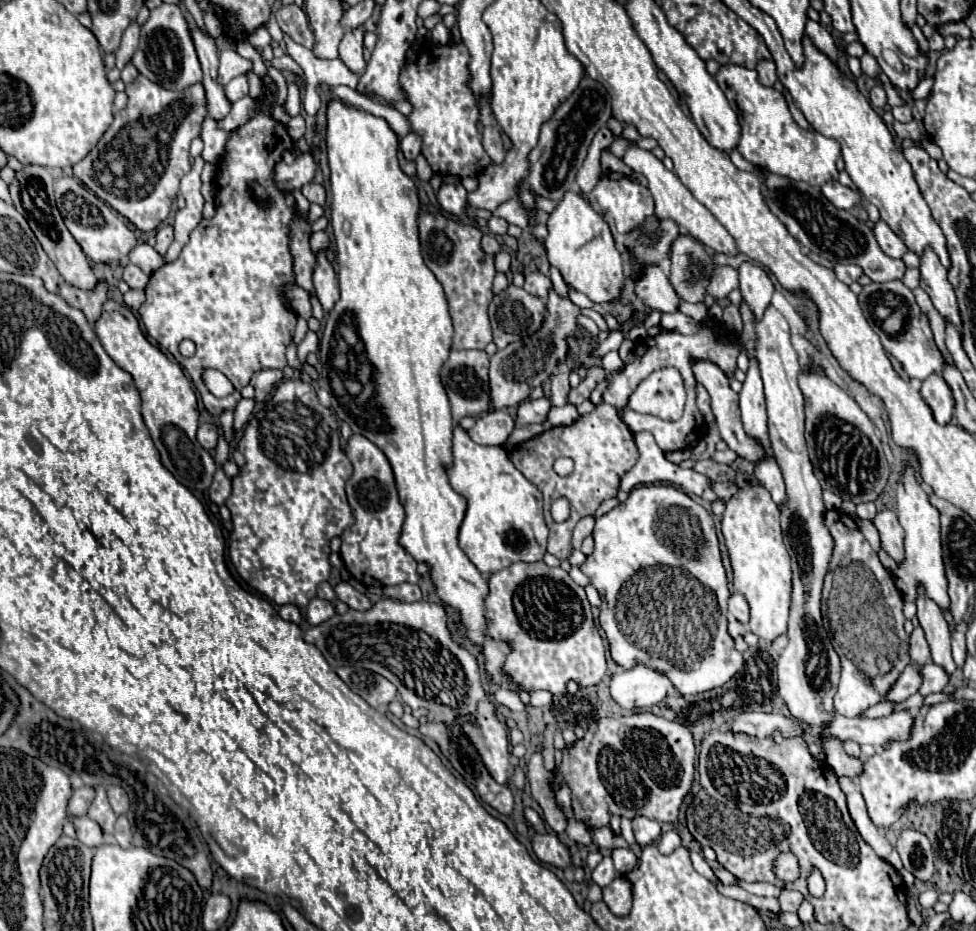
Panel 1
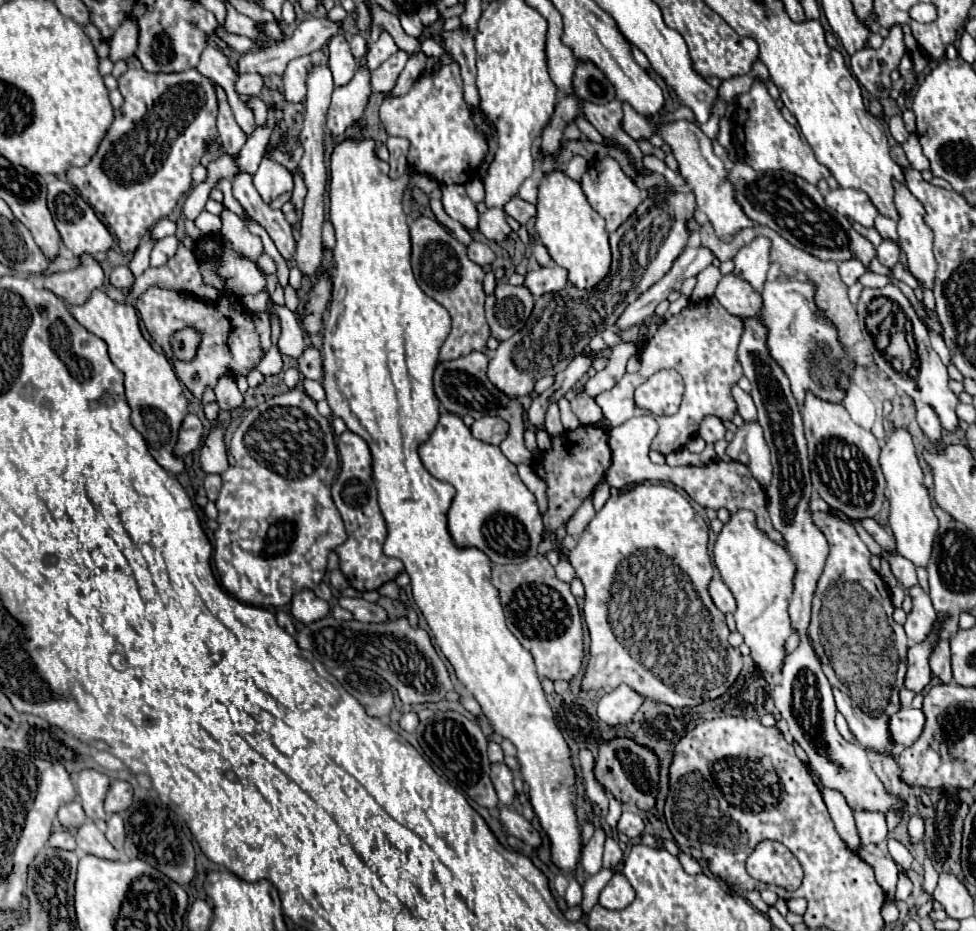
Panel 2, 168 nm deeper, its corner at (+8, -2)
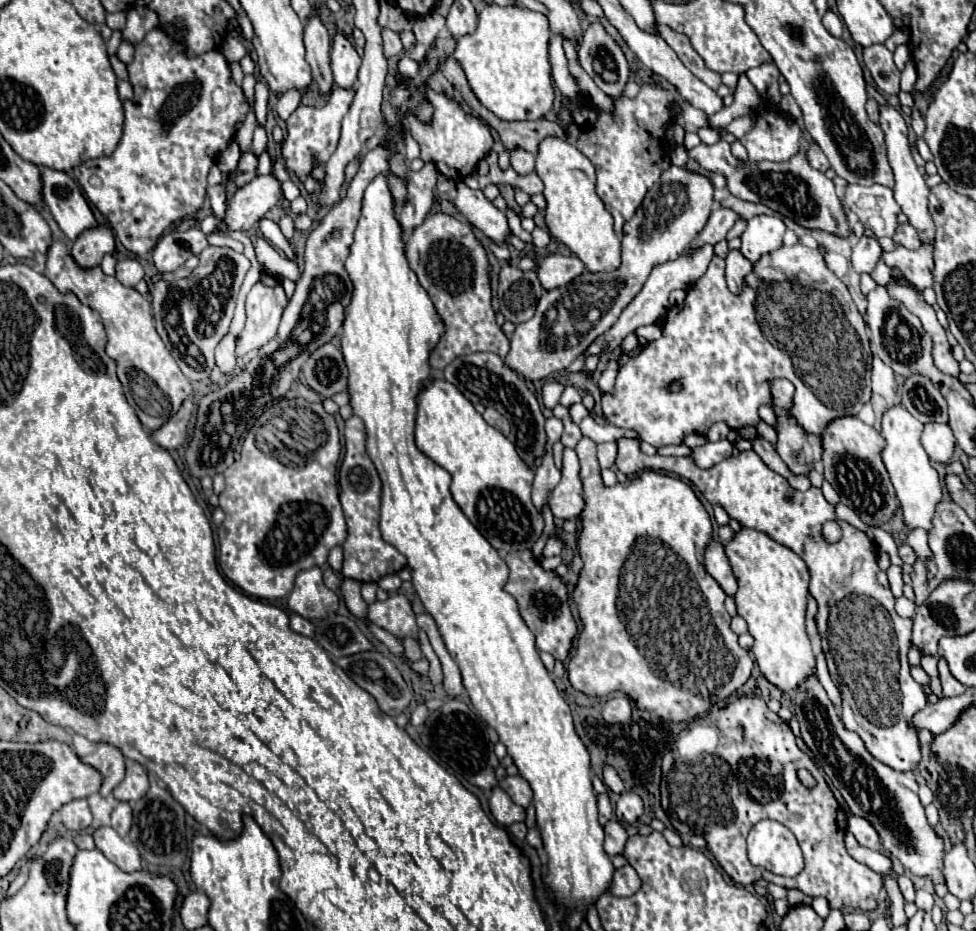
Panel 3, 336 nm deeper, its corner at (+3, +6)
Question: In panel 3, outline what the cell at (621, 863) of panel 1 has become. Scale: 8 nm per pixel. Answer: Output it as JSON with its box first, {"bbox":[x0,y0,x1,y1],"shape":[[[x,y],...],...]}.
{"bbox":[603,819,627,857],"shape":[[[609,819],[603,829],[605,829],[605,851],[607,851],[607,855],[609,857],[621,855],[623,847],[625,847],[625,841],[627,841],[625,827],[619,821]]]}

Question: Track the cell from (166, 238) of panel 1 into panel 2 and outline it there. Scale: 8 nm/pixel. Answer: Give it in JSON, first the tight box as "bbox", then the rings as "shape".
{"bbox":[150,235,178,267],"shape":[[[174,235],[156,241],[156,245],[152,247],[152,253],[150,253],[150,265],[152,267],[164,265],[176,253],[176,249],[178,249],[178,239]]]}

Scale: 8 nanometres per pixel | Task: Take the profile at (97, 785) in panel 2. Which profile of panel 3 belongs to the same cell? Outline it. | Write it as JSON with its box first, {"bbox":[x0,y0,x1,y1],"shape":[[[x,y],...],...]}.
{"bbox":[83,743,125,797],"shape":[[[97,743],[95,751],[85,755],[83,761],[93,765],[97,771],[101,771],[105,775],[105,781],[99,791],[103,797],[107,797],[121,783],[121,779],[125,775],[125,757],[117,747],[109,745],[109,743]]]}

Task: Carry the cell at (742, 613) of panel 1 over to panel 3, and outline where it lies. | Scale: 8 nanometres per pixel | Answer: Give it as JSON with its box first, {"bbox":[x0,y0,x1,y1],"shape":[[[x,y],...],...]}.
{"bbox":[705,541,737,595],"shape":[[[709,541],[705,547],[705,569],[707,573],[723,587],[727,595],[735,595],[737,579],[731,571],[729,559],[725,555],[725,547],[719,541]]]}

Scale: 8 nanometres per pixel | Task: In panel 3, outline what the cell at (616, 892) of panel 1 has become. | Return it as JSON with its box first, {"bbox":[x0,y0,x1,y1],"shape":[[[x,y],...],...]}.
{"bbox":[611,865,641,897],"shape":[[[625,865],[615,871],[615,879],[611,885],[611,893],[617,897],[631,897],[635,891],[639,891],[641,879],[637,871],[631,865]]]}

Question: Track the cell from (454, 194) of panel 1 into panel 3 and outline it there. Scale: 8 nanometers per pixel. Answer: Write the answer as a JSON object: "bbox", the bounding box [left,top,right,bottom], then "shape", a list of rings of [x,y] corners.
{"bbox":[455,183,511,245],"shape":[[[465,183],[457,185],[457,199],[455,199],[455,207],[459,209],[459,213],[463,213],[467,217],[467,221],[477,227],[479,231],[483,231],[491,241],[495,241],[497,245],[501,243],[509,243],[511,237],[511,229],[507,225],[507,217],[503,211],[499,211],[485,195],[483,191],[473,191],[469,189]]]}

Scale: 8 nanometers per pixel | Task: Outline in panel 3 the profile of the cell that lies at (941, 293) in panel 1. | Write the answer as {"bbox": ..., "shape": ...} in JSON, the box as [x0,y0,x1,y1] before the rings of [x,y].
{"bbox":[879,105,935,243],"shape":[[[879,105],[879,127],[883,129],[885,133],[885,143],[887,143],[887,157],[889,157],[889,165],[895,173],[895,201],[897,205],[901,207],[901,211],[909,217],[909,223],[921,233],[921,241],[927,243],[927,241],[933,241],[935,239],[935,223],[929,215],[929,207],[927,207],[927,197],[929,197],[929,187],[925,185],[925,179],[911,155],[911,149],[909,149],[909,137],[907,137],[907,123],[903,119],[903,115],[893,107],[893,105]]]}

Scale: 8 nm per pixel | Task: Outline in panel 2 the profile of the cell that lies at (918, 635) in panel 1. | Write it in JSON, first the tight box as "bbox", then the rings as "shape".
{"bbox":[904,587,936,643],"shape":[[[912,587],[910,597],[912,597],[912,603],[914,603],[914,609],[908,615],[908,619],[904,623],[904,629],[906,629],[908,639],[912,639],[916,643],[922,643],[922,641],[926,641],[926,637],[930,635],[930,631],[934,627],[936,611],[932,607],[930,597],[920,587]]]}

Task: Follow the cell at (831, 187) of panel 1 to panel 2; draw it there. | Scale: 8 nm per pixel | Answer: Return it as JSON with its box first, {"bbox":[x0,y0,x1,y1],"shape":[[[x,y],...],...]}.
{"bbox":[826,189,878,227],"shape":[[[834,189],[826,193],[826,205],[836,209],[838,213],[846,215],[848,219],[864,225],[864,227],[872,227],[874,225],[874,217],[878,215],[874,205],[868,201],[868,195],[864,191],[858,189]]]}

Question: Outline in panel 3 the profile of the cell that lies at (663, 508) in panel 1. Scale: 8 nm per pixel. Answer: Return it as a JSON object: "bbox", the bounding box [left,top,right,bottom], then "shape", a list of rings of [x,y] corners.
{"bbox":[567,437,753,724],"shape":[[[583,437],[577,443],[575,451],[577,451],[577,457],[579,457],[579,475],[581,475],[581,481],[583,481],[585,507],[579,515],[581,521],[583,521],[583,529],[579,531],[579,537],[577,537],[577,547],[579,547],[579,555],[583,559],[583,569],[581,569],[579,581],[575,583],[575,589],[573,589],[573,601],[575,601],[575,607],[579,611],[579,619],[583,623],[583,629],[579,633],[577,653],[567,663],[569,683],[571,683],[573,689],[577,689],[577,691],[581,691],[589,697],[603,697],[603,695],[609,695],[613,691],[623,691],[627,697],[631,697],[635,701],[637,709],[657,713],[662,722],[668,724],[681,723],[682,721],[690,722],[697,715],[707,713],[719,701],[725,701],[737,689],[741,689],[747,683],[751,669],[753,669],[753,659],[749,657],[749,651],[739,647],[737,635],[729,629],[731,617],[729,617],[725,603],[723,603],[727,595],[721,589],[721,585],[705,571],[705,565],[703,565],[703,551],[705,551],[705,545],[711,539],[711,519],[709,519],[705,507],[701,505],[701,501],[697,499],[697,495],[693,493],[693,489],[687,483],[683,483],[681,479],[647,469],[647,471],[643,471],[635,477],[629,477],[625,483],[617,483],[615,487],[605,487],[597,460],[597,445],[589,437]]]}

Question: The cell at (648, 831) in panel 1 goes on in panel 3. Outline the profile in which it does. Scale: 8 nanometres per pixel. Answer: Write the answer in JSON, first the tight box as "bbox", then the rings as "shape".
{"bbox":[615,791,643,825],"shape":[[[625,791],[621,793],[617,805],[615,805],[615,817],[623,825],[635,825],[637,819],[643,815],[643,801],[637,793]]]}

